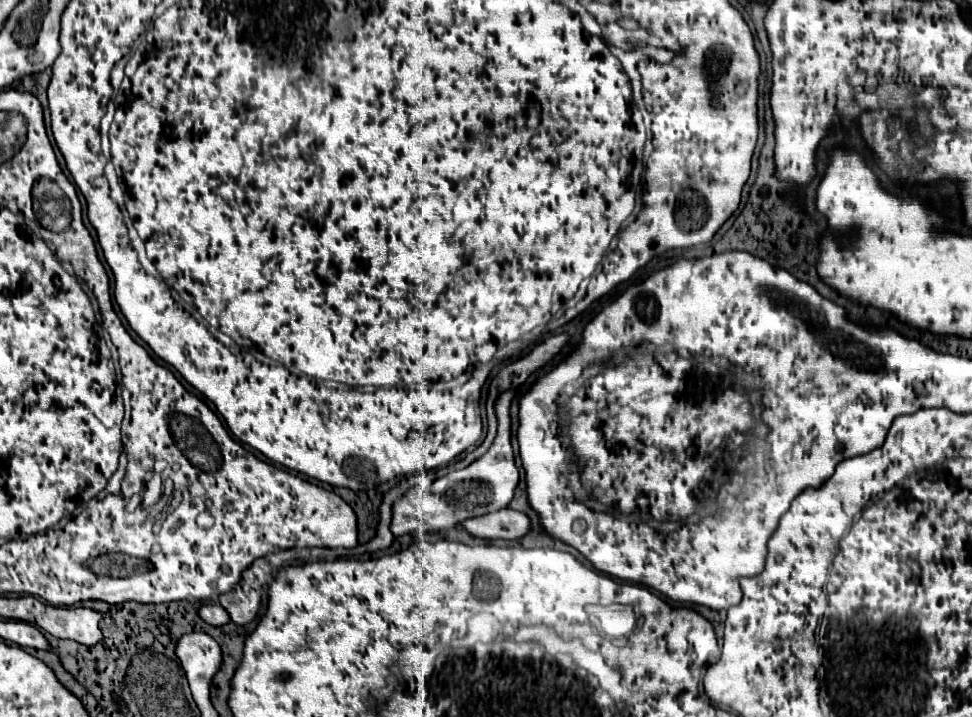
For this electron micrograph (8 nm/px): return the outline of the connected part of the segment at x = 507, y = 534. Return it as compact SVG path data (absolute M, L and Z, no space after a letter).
M502 508L498 512L468 518L460 522L460 526L472 536L488 538L488 540L494 540L494 538L516 540L530 532L528 516L516 510L510 510L510 508Z

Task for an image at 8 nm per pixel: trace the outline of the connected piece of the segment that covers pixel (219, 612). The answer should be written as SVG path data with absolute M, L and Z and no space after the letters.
M204 604L198 610L198 616L210 626L224 626L230 622L230 618L226 616L226 610L222 606L216 606L216 604Z

